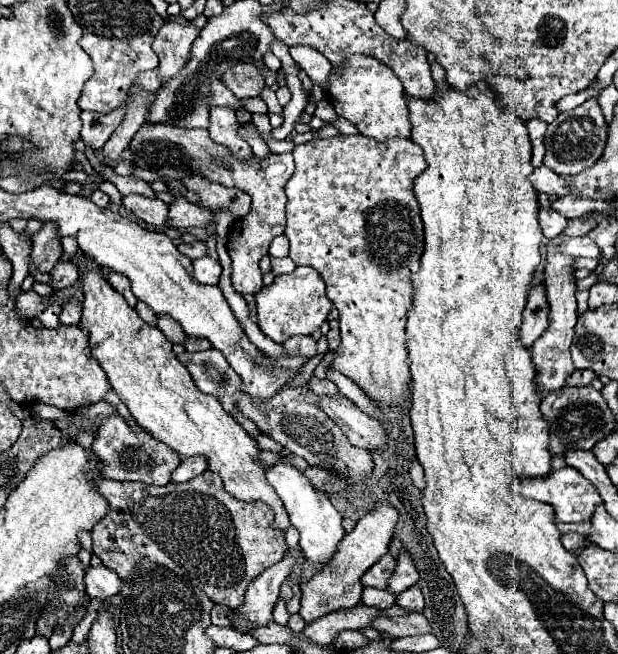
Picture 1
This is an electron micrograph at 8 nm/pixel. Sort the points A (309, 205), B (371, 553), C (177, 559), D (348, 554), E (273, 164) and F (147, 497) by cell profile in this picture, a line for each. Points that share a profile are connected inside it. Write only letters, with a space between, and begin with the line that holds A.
A
B D
C F
E

